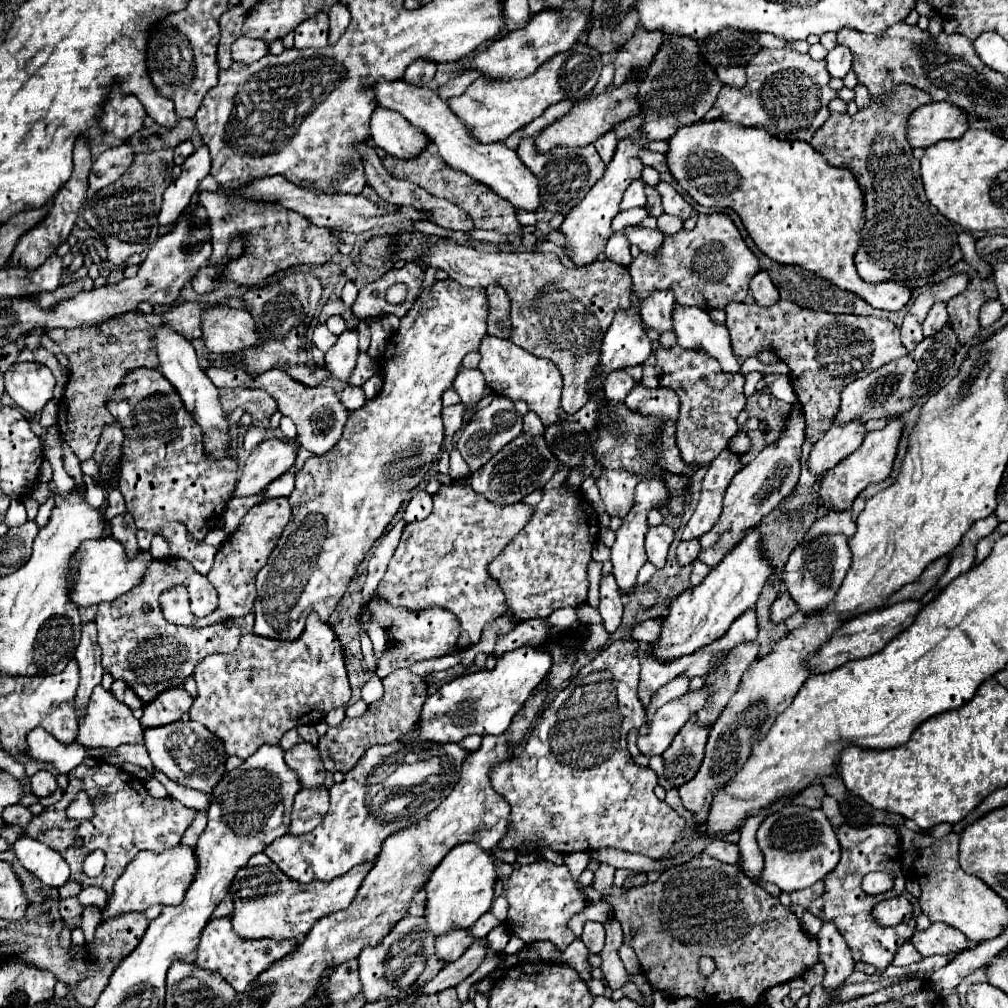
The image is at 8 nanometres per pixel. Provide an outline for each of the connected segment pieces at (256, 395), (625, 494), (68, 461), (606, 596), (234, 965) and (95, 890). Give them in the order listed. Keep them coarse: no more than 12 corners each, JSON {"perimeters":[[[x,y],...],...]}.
{"perimeters":[[[221,389],[225,411],[243,407],[261,421],[277,411],[261,389]],[[605,471],[597,479],[609,515],[625,517],[651,473]],[[63,441],[65,471],[83,483],[79,459],[71,447]],[[603,577],[599,613],[607,633],[621,623],[621,603],[615,579]],[[231,919],[203,929],[195,965],[249,985],[297,939],[245,939]],[[85,887],[77,899],[101,907],[107,893],[101,887]]]}

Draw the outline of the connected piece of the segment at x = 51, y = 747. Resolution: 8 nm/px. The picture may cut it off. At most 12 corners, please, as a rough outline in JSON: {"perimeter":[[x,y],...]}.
{"perimeter":[[45,729],[27,735],[33,759],[69,773],[85,759],[83,745],[59,745]]}

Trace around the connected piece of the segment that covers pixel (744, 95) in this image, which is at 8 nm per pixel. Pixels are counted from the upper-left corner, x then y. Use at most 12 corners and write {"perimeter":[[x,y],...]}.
{"perimeter":[[763,49],[723,121],[811,141],[829,119],[825,61]]}

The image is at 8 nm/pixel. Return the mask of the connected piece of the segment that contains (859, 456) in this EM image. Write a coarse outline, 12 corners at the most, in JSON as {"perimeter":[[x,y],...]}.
{"perimeter":[[905,421],[867,433],[819,485],[827,509],[849,509],[891,475]]}

